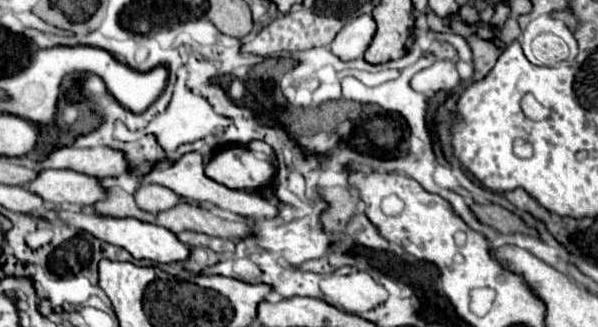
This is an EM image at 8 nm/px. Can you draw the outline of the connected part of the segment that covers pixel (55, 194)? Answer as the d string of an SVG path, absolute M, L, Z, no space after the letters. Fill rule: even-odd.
M41 170L27 188L53 206L87 206L107 198L107 188L99 178L73 170Z

